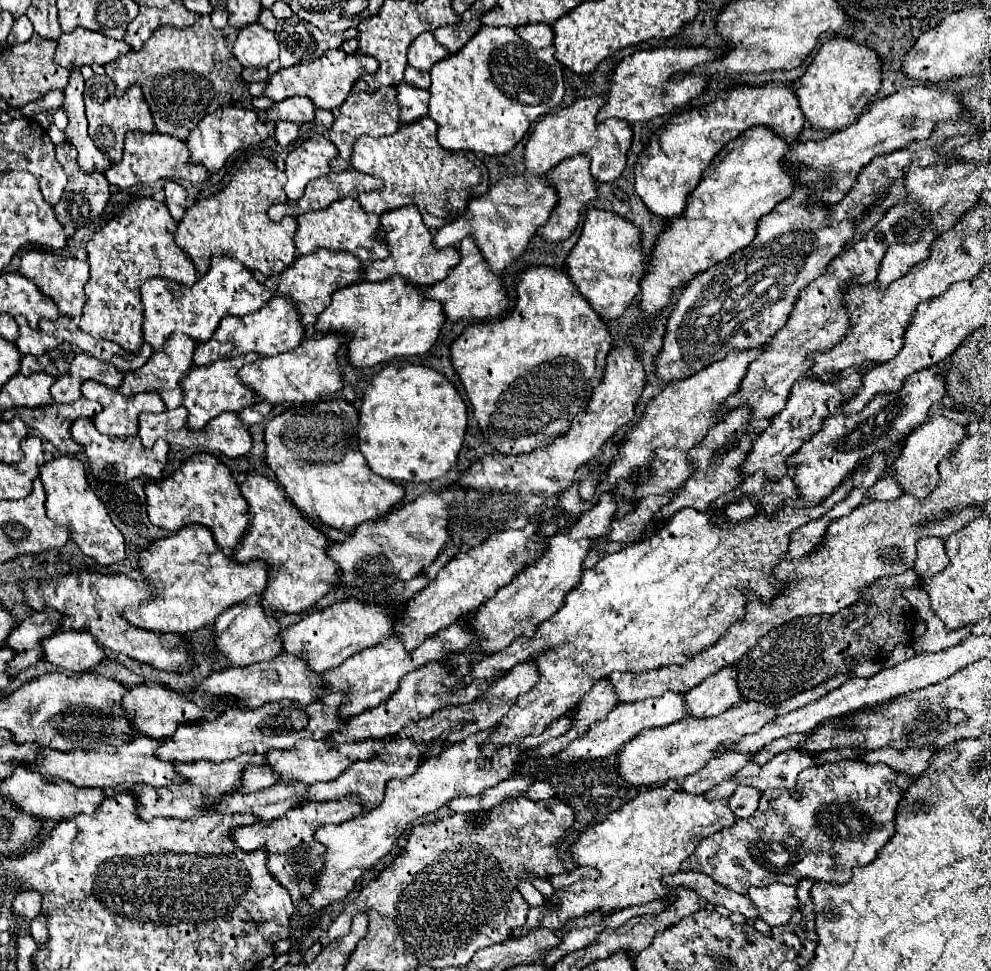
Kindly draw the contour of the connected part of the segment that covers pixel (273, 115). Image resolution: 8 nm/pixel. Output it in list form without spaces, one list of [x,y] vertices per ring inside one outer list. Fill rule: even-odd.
[[[293,96],[287,98],[283,102],[275,102],[269,110],[267,110],[267,120],[289,120],[295,124],[305,124],[311,122],[315,118],[313,114],[315,106],[311,104],[311,100],[303,98],[303,96]]]

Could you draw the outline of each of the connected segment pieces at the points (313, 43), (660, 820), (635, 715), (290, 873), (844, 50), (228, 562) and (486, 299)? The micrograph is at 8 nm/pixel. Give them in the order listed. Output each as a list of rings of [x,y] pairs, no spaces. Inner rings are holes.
[[[289,16],[287,20],[277,20],[275,36],[281,44],[281,68],[287,68],[291,64],[311,62],[319,58],[325,50],[339,48],[345,40],[357,38],[357,28],[349,28],[343,32],[321,32],[307,20],[299,16]]]
[[[669,780],[663,786],[653,786],[643,792],[639,792],[633,800],[621,806],[621,810],[611,812],[607,820],[601,824],[589,828],[583,832],[577,842],[571,846],[573,860],[577,866],[591,866],[599,868],[599,878],[597,880],[581,880],[577,884],[571,884],[567,890],[555,890],[553,898],[547,898],[545,906],[557,904],[557,910],[553,914],[547,914],[541,922],[541,928],[551,928],[551,930],[561,930],[567,918],[571,916],[585,916],[587,912],[593,912],[595,908],[601,908],[603,912],[615,912],[621,908],[637,906],[637,904],[647,904],[651,900],[669,896],[669,886],[663,882],[665,876],[675,874],[683,868],[683,862],[693,854],[695,844],[715,832],[719,832],[725,826],[731,826],[737,822],[737,816],[729,808],[729,798],[715,798],[707,800],[705,794],[689,794],[685,792],[675,780]]]
[[[669,690],[659,698],[647,698],[647,700],[639,700],[639,702],[633,702],[633,704],[619,704],[605,720],[601,720],[599,724],[593,724],[585,736],[581,736],[579,740],[573,740],[571,746],[567,746],[567,750],[559,752],[559,760],[579,762],[579,760],[605,758],[609,754],[615,754],[627,740],[635,738],[641,730],[663,728],[667,724],[681,720],[683,716],[687,716],[683,694],[669,692]]]
[[[347,794],[339,800],[327,800],[327,802],[307,802],[299,808],[291,808],[285,816],[275,820],[259,820],[255,824],[235,828],[231,832],[235,844],[243,848],[245,852],[267,848],[267,868],[279,880],[283,888],[289,890],[295,904],[299,904],[305,896],[309,896],[315,888],[315,876],[323,868],[323,856],[325,848],[315,840],[315,832],[325,824],[339,824],[345,820],[351,820],[351,816],[363,816],[367,814],[367,808],[355,794]]]
[[[827,38],[817,56],[811,60],[807,72],[799,80],[797,96],[807,124],[825,130],[843,130],[853,124],[865,110],[871,98],[881,88],[881,60],[869,46],[857,44],[851,38]]]
[[[189,524],[141,550],[139,568],[153,584],[155,596],[147,604],[125,610],[125,618],[137,628],[153,632],[187,634],[197,632],[203,626],[213,626],[217,616],[227,608],[249,596],[261,596],[269,580],[269,566],[263,560],[233,560],[223,552],[223,548],[213,540],[211,530],[203,524]]]
[[[467,236],[467,240],[463,240],[457,250],[461,256],[459,264],[455,268],[451,268],[451,272],[447,274],[445,280],[429,286],[425,290],[425,298],[439,300],[443,306],[443,312],[447,316],[447,322],[451,322],[451,324],[455,324],[463,318],[485,320],[485,318],[499,316],[507,306],[505,288],[503,288],[501,278],[495,276],[493,272],[489,272],[487,262],[483,260],[483,256],[479,256],[479,250],[475,248],[475,242],[471,240],[471,236]]]

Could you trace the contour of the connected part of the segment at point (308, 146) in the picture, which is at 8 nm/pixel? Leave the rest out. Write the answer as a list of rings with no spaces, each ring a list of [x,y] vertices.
[[[315,134],[313,138],[305,140],[301,146],[297,146],[295,150],[289,152],[287,160],[285,160],[285,174],[287,174],[287,184],[285,184],[285,194],[289,200],[299,200],[299,196],[303,194],[305,186],[309,180],[315,180],[315,178],[321,178],[321,176],[327,176],[329,174],[329,162],[337,156],[337,148],[331,140],[323,138],[321,134]]]

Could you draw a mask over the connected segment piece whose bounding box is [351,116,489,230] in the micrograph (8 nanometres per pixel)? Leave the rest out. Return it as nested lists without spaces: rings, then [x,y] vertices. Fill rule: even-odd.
[[[429,116],[413,124],[401,124],[395,134],[383,138],[363,136],[355,142],[351,166],[357,172],[383,178],[385,186],[371,194],[361,194],[359,202],[365,212],[383,214],[403,206],[417,206],[427,228],[437,230],[457,220],[471,198],[489,190],[489,174],[485,164],[473,152],[447,152],[437,142],[437,122]]]

